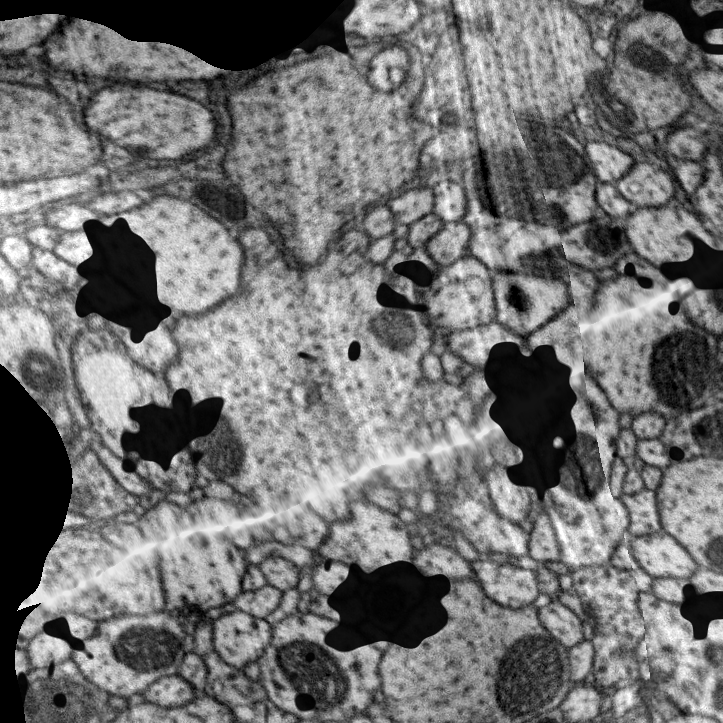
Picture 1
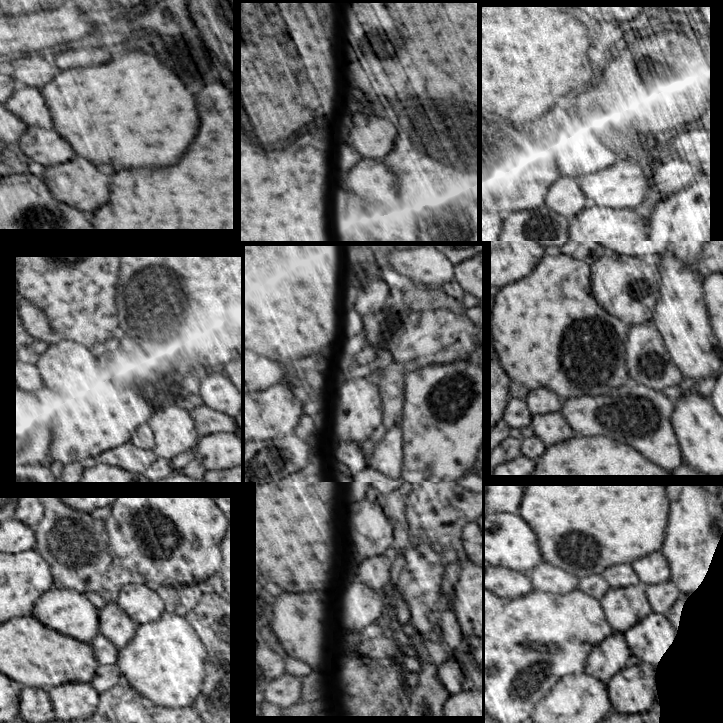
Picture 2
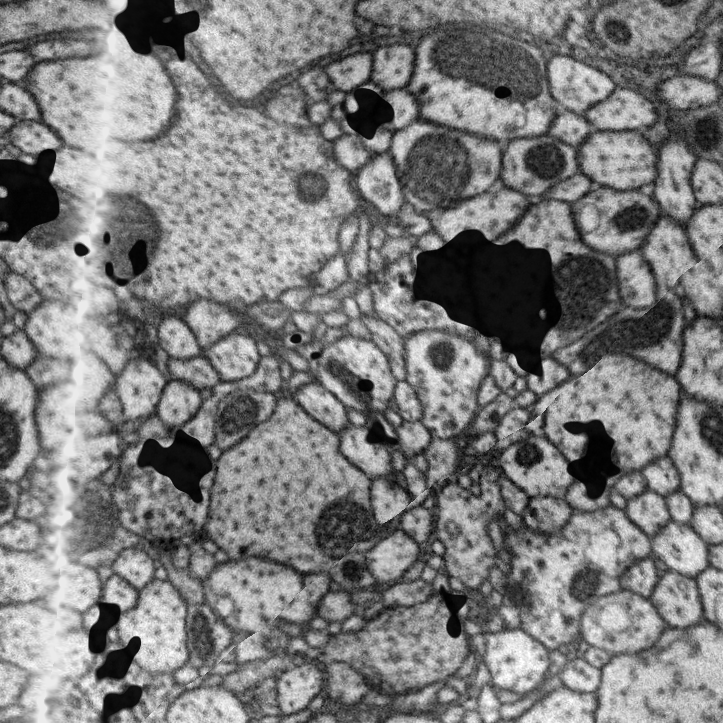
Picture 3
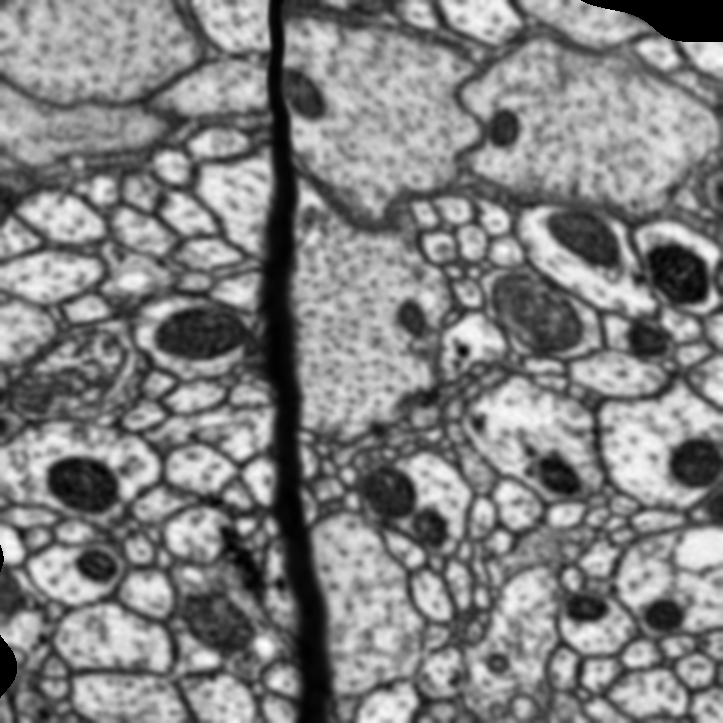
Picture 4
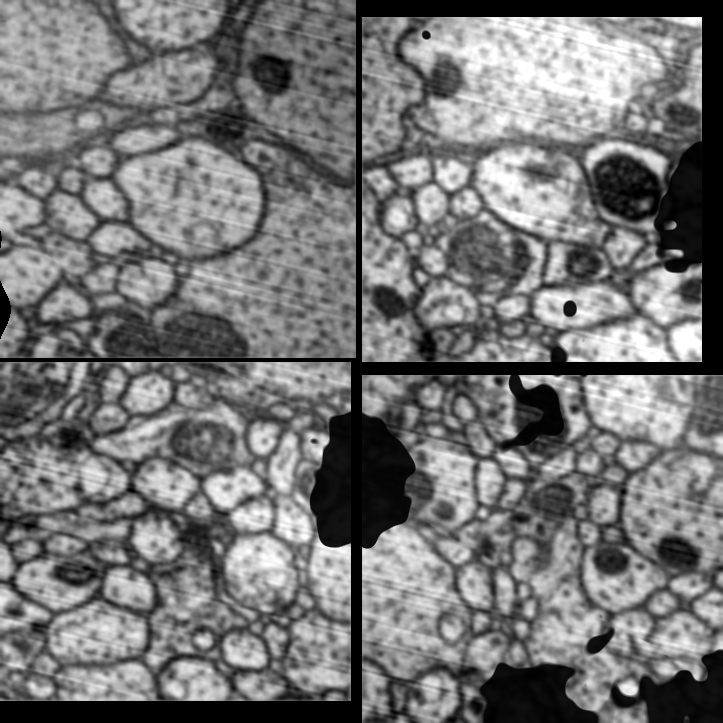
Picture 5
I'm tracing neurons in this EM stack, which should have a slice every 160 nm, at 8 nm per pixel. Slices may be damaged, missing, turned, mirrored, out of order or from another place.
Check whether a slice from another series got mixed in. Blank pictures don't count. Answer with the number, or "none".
none

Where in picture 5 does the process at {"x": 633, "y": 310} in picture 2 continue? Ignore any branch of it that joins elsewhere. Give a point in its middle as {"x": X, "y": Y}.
{"x": 675, "y": 291}

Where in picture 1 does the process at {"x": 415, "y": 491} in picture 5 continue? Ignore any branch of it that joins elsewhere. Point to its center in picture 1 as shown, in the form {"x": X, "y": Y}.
{"x": 507, "y": 493}

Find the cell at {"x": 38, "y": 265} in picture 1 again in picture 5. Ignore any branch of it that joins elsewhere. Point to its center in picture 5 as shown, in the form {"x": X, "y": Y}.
{"x": 69, "y": 214}

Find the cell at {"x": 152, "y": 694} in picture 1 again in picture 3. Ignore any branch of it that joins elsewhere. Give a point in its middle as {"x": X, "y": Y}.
{"x": 20, "y": 535}

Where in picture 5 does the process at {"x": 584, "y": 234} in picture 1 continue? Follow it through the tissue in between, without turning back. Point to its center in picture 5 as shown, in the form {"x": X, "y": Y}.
{"x": 566, "y": 263}

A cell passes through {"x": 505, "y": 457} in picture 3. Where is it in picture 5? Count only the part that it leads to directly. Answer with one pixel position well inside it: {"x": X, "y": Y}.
{"x": 614, "y": 577}

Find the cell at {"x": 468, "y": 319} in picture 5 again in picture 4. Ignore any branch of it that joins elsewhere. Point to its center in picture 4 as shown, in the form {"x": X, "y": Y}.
{"x": 477, "y": 339}

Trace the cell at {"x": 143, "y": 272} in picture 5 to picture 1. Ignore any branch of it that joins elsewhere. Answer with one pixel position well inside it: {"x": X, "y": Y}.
{"x": 150, "y": 340}

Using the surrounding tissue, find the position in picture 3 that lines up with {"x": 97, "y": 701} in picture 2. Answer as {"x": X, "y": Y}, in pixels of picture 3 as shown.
{"x": 91, "y": 661}

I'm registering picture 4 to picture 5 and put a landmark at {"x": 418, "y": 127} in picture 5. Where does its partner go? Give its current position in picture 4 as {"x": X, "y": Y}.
{"x": 480, "y": 173}

